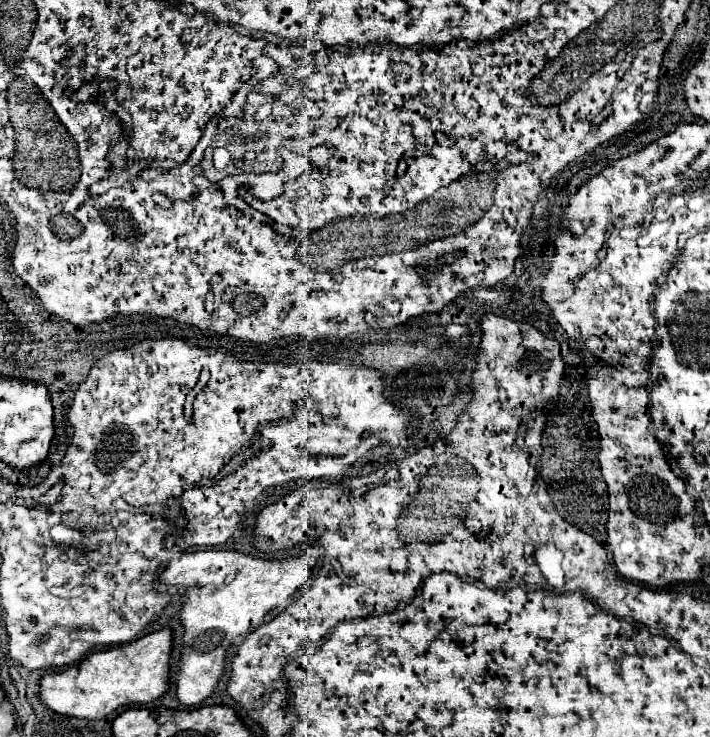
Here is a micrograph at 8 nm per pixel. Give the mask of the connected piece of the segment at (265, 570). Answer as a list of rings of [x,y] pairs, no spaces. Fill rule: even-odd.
[[[308,545],[300,555],[288,559],[262,559],[262,557],[244,555],[242,551],[202,549],[202,551],[184,551],[178,559],[172,559],[168,563],[166,571],[158,577],[158,581],[186,587],[186,599],[180,613],[186,633],[184,633],[182,659],[180,659],[180,671],[176,681],[176,697],[182,705],[192,707],[212,695],[212,691],[216,689],[224,673],[226,647],[234,643],[242,643],[258,625],[264,623],[264,617],[272,609],[281,609],[282,612],[293,603],[293,595],[307,582],[318,559],[320,559],[320,549],[316,545]]]

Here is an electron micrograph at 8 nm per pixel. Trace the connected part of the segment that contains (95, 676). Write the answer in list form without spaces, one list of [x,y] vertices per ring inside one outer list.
[[[160,629],[126,645],[94,651],[78,665],[46,673],[40,679],[40,699],[52,711],[78,719],[104,719],[122,705],[152,703],[168,691],[172,649],[172,629]]]

